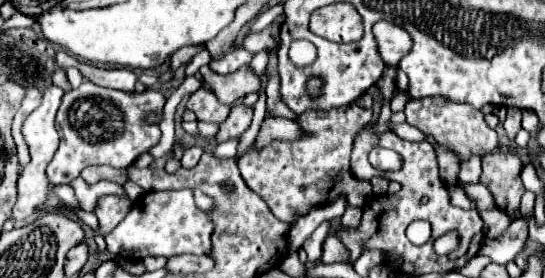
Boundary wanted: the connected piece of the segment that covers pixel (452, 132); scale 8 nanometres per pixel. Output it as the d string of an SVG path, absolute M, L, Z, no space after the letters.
M424 97L408 101L404 113L410 125L418 127L424 133L430 133L436 143L448 145L452 151L460 155L460 159L468 159L470 155L484 155L498 147L498 135L494 129L486 125L482 111L472 109L466 103L452 103L450 99L440 97Z

